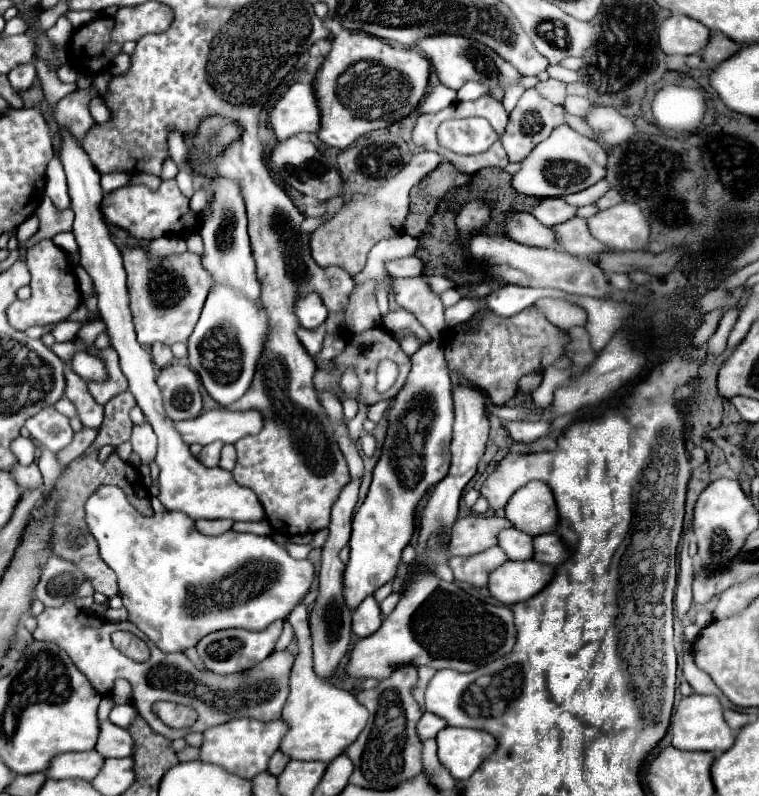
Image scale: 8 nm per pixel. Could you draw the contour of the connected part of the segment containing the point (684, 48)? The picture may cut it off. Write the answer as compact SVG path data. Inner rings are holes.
M682 14L668 16L658 32L658 42L664 54L696 54L706 46L710 30Z

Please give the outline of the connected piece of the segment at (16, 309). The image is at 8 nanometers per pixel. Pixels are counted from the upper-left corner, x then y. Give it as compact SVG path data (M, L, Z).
M40 240L26 252L26 262L32 274L30 288L32 296L28 300L16 300L8 306L8 322L16 330L26 330L30 326L48 326L68 320L68 316L82 304L82 294L78 290L76 276L72 272L70 258L64 250L52 244L52 240Z

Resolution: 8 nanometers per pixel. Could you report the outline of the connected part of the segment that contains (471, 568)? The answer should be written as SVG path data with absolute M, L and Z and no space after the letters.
M494 546L488 548L486 552L474 554L474 556L452 556L450 558L450 568L454 572L454 580L458 582L468 582L472 586L486 586L488 574L502 562L506 562L506 554Z

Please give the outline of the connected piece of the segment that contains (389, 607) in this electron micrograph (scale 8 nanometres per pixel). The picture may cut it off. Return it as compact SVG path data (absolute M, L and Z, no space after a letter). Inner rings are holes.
M404 590L392 592L392 594L390 594L390 596L388 596L388 598L386 598L382 604L380 604L380 610L382 610L382 614L384 614L384 616L388 616L388 614L390 614L390 612L396 608L396 604L400 602L400 596L402 596L402 592L404 592Z

